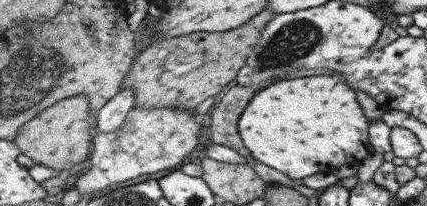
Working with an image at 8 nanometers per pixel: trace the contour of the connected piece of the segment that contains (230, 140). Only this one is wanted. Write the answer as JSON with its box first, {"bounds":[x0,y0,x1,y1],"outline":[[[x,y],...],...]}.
{"bounds":[208,77,278,166],"outline":[[[272,77],[272,79],[264,81],[258,87],[237,84],[233,88],[228,89],[217,108],[209,115],[210,124],[208,127],[210,129],[210,141],[212,144],[220,144],[236,149],[238,153],[248,157],[248,164],[251,166],[254,165],[256,163],[254,161],[255,157],[246,149],[246,145],[240,139],[238,119],[240,119],[240,116],[244,113],[246,107],[248,107],[250,99],[256,95],[256,91],[260,87],[272,85],[276,81],[278,81],[278,77]]]}

